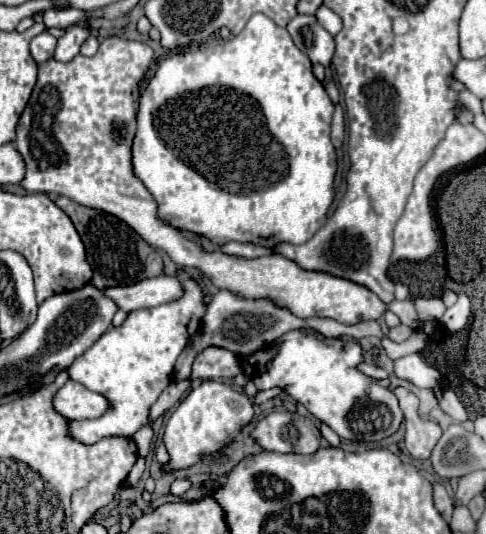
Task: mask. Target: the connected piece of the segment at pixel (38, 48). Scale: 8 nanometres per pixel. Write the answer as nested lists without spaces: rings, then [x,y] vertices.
[[[43,32],[43,34],[35,36],[31,40],[31,56],[33,56],[33,60],[37,64],[51,60],[53,54],[55,54],[55,44],[57,44],[57,38],[51,36],[49,32]]]

